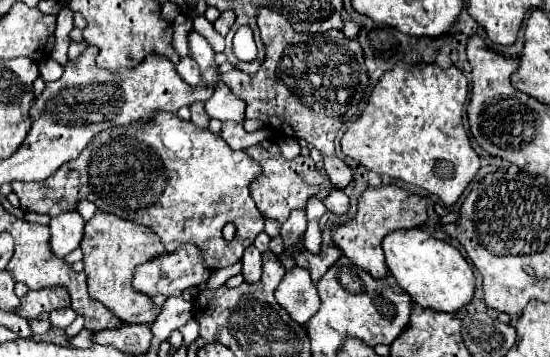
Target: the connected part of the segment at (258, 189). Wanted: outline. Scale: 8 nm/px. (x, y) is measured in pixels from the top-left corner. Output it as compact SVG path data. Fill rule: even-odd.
M270 142L266 146L258 144L244 152L248 152L262 166L260 180L252 182L252 198L264 218L284 224L292 210L296 210L296 208L304 210L306 202L312 196L324 200L328 196L328 192L332 190L332 186L328 184L328 176L324 176L324 172L320 172L316 168L316 162L310 156L298 156L294 160L284 160L284 156L280 156L280 148L276 148L274 142Z

